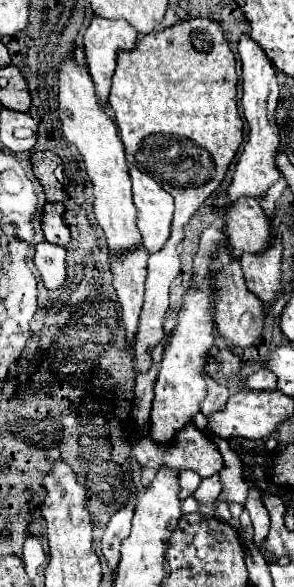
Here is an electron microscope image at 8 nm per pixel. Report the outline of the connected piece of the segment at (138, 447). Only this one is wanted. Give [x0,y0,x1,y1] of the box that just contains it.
[128,423,224,477]

